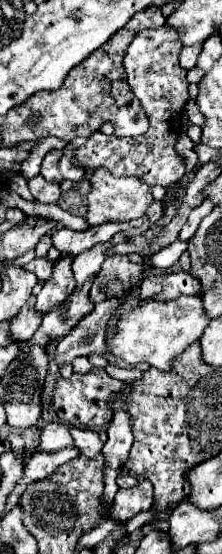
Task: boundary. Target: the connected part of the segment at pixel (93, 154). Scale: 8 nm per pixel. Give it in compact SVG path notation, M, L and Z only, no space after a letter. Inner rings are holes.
M163 24L161 28L141 30L135 34L125 54L125 70L128 84L149 118L149 130L137 138L117 138L115 134L107 136L95 130L87 142L75 150L75 160L83 168L107 168L115 176L137 176L151 186L171 186L185 174L183 160L175 152L183 108L189 100L187 72L179 66L181 50L181 38L171 26Z

